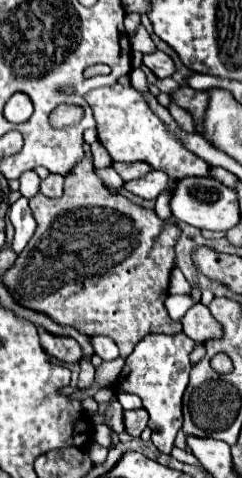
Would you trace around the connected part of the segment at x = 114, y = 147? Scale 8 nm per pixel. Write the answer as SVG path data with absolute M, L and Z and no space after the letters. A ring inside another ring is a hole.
M113 85L113 87L101 87L93 89L87 97L87 103L93 109L93 115L97 117L97 131L99 131L99 141L105 145L113 161L145 161L153 169L159 169L167 173L171 179L181 179L181 177L207 177L209 175L209 163L201 161L201 157L193 155L183 147L183 143L169 135L161 119L149 109L145 103L143 95L133 89L133 87L123 87L123 85Z

